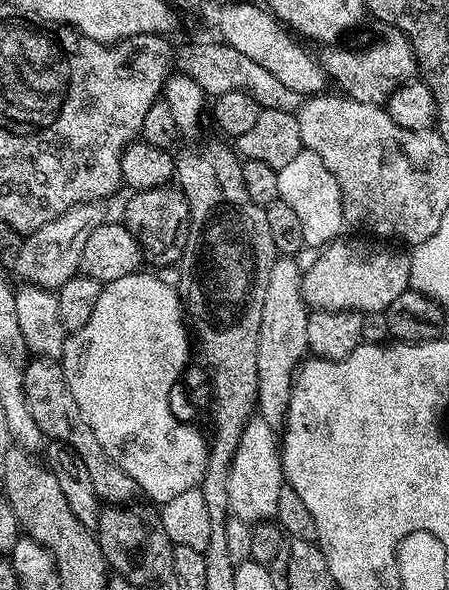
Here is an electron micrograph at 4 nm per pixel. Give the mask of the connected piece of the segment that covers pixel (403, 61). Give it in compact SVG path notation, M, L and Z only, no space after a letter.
M397 31L387 32L387 37L371 43L367 49L345 49L342 43L334 43L323 53L317 54L318 64L326 72L327 78L339 85L341 92L354 101L363 101L369 105L385 106L386 100L405 81L418 73L418 59L414 48L406 36Z

